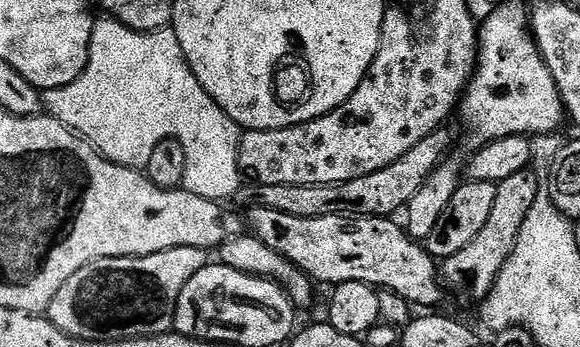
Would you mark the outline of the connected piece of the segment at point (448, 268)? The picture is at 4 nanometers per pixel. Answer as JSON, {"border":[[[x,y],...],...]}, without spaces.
{"border":[[[525,170],[506,178],[496,185],[494,206],[490,210],[490,218],[486,218],[486,226],[478,230],[478,238],[470,242],[470,246],[462,246],[458,254],[446,258],[442,262],[442,276],[448,284],[464,300],[479,302],[488,297],[490,290],[502,266],[510,258],[514,250],[514,242],[518,242],[518,230],[522,230],[522,222],[526,222],[526,214],[530,214],[530,206],[542,194],[542,184],[536,181],[532,170]]]}

